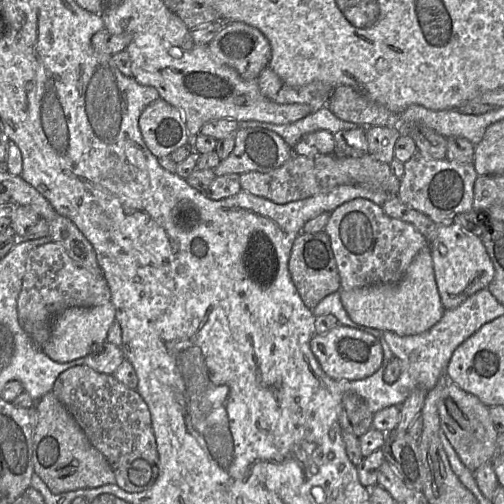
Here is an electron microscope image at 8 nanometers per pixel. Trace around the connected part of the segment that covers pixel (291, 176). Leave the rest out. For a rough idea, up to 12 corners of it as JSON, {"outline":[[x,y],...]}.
{"outline":[[369,154],[292,155],[240,174],[241,190],[276,204],[358,185],[397,197],[400,180]]}

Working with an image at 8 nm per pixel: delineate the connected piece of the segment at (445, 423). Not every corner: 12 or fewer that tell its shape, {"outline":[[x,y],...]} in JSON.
{"outline":[[448,383],[440,429],[472,472],[491,461],[489,407]]}

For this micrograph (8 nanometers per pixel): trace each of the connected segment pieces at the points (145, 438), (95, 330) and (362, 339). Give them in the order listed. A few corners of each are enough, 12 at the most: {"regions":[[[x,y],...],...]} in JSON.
{"regions":[[[76,365],[51,391],[136,493],[159,475],[147,404]],[[111,301],[70,307],[53,321],[42,351],[66,363],[106,341]],[[338,325],[310,348],[331,378],[361,380],[383,363],[372,334]]]}

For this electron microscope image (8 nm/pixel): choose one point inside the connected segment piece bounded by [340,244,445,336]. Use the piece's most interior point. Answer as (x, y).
(411, 306)

